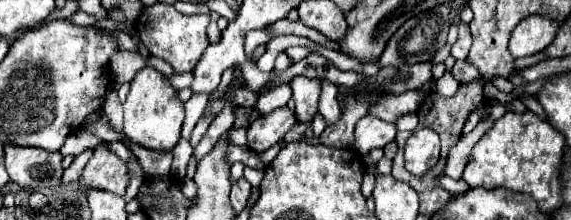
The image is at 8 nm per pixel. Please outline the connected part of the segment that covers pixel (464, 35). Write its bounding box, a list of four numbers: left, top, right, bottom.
[452,23,472,59]

